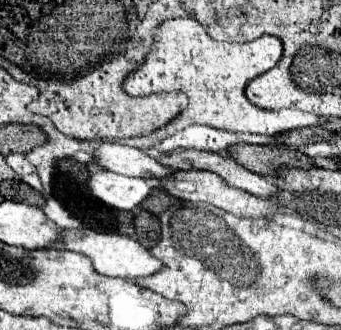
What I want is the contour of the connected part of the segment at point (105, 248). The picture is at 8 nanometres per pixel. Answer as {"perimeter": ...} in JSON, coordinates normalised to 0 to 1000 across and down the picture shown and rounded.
{"perimeter":[[[199,691],[188,697],[188,733],[176,727],[188,758],[211,758],[229,770],[246,770],[270,788],[270,806],[282,824],[299,836],[334,836],[334,842],[411,842],[411,836],[440,836],[469,818],[469,788],[452,782],[411,733],[399,733],[381,715],[340,709],[340,703],[287,703],[287,697],[217,697]]]}

